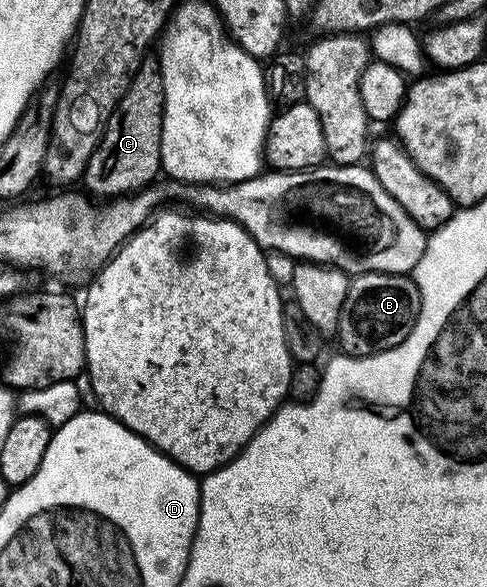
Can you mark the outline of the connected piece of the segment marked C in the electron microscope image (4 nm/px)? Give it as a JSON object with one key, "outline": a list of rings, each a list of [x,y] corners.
{"outline":[[[148,56],[133,76],[129,88],[125,88],[125,96],[121,96],[115,105],[115,111],[103,127],[103,135],[85,168],[81,186],[88,195],[99,200],[122,198],[152,185],[160,177],[164,104],[165,84],[159,71],[159,60]]]}

